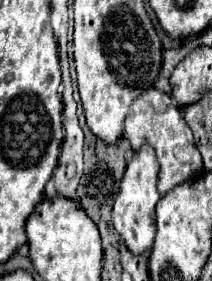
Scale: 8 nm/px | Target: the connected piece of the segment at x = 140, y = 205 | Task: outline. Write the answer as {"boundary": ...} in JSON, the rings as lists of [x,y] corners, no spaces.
{"boundary":[[[144,144],[140,148],[140,152],[134,154],[134,158],[128,162],[126,174],[122,178],[120,184],[120,192],[118,198],[114,202],[112,208],[112,226],[116,230],[116,234],[120,236],[120,240],[124,242],[124,246],[132,252],[132,254],[144,254],[152,248],[154,244],[154,236],[156,236],[156,204],[160,202],[160,194],[156,190],[156,178],[158,178],[158,158],[156,152]]]}

